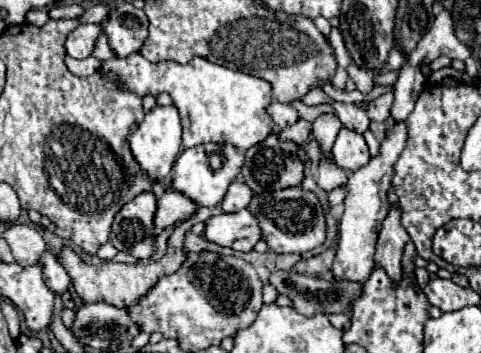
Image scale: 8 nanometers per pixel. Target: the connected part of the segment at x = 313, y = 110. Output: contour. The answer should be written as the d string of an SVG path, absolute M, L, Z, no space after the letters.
M295 100L295 102L291 102L291 106L297 110L297 114L299 114L299 118L301 120L307 120L307 122L313 122L319 114L323 114L323 112L333 112L335 108L333 108L333 104L321 104L321 106L305 106L301 100Z

